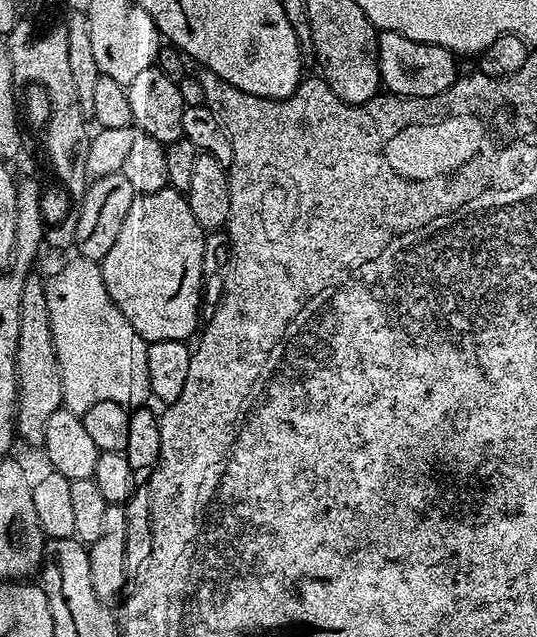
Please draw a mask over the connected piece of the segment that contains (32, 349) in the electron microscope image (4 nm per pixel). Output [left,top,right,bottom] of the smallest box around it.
[16,274,63,445]

